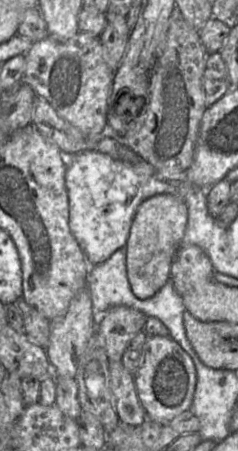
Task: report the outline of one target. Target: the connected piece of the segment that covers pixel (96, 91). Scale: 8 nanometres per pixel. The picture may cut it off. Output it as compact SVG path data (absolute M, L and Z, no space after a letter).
M79 31L71 39L60 42L47 36L25 53L26 69L22 82L29 84L37 96L47 100L56 113L79 129L89 141L98 141L103 137L107 124L107 112L112 91L115 70L104 59L100 36Z

